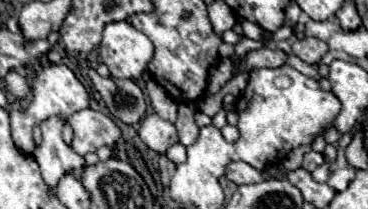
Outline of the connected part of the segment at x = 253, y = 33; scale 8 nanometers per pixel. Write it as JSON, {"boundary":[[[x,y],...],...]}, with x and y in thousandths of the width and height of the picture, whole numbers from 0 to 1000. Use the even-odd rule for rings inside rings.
{"boundary":[[[655,96],[655,134],[660,134],[660,153],[666,153],[666,172],[671,182],[682,182],[682,191],[709,191],[709,134],[693,115],[693,105],[677,105],[677,96]]]}

